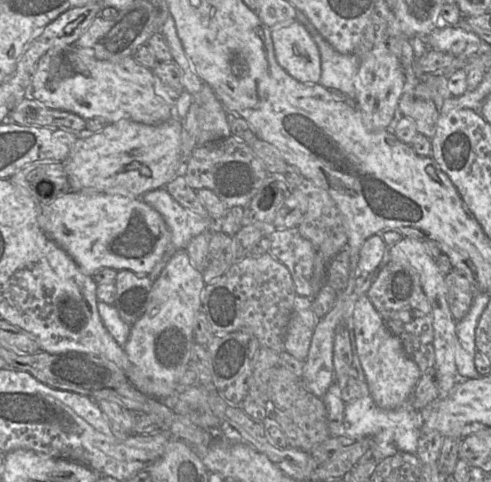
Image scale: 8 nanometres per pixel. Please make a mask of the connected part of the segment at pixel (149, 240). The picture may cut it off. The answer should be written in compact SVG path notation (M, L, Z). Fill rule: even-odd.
M72 191L48 206L39 207L40 228L92 278L103 268L148 275L164 255L171 239L162 216L136 197L109 195L102 191Z

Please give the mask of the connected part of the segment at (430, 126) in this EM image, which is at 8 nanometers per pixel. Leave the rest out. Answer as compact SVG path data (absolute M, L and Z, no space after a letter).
M406 90L399 100L398 111L416 123L420 134L430 140L434 137L440 112L433 100L416 98L411 91Z

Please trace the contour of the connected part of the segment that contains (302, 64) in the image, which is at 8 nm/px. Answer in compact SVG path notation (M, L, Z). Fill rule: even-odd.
M298 20L274 27L271 37L276 60L290 76L302 83L319 83L321 78L319 48Z

